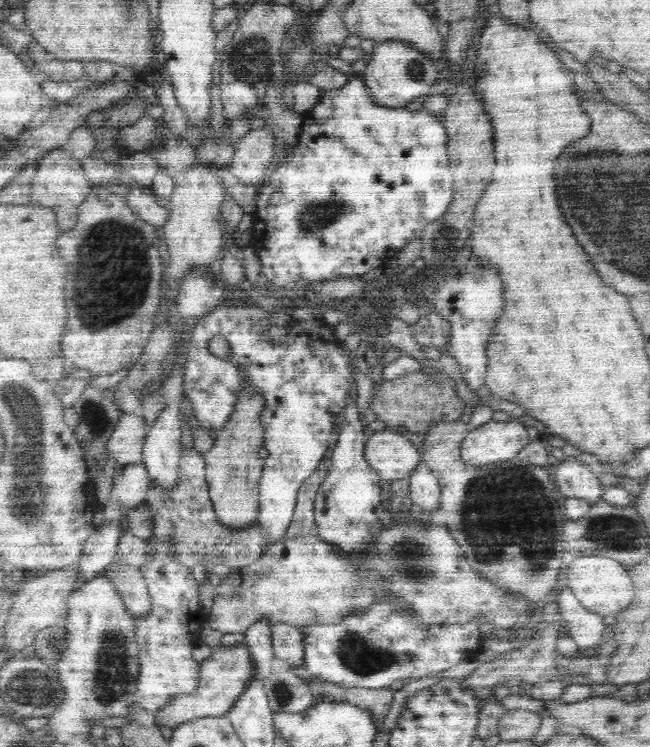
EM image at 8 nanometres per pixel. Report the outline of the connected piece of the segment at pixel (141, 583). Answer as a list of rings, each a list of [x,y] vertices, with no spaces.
[[[116,562],[108,565],[104,571],[132,616],[139,617],[150,610],[151,598],[148,598],[148,589],[138,567]]]

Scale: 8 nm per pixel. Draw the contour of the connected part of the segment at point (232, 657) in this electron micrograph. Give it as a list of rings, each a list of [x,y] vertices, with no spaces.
[[[242,643],[214,649],[210,657],[200,662],[196,692],[176,694],[160,712],[156,712],[158,726],[170,726],[175,729],[179,724],[192,719],[225,715],[236,704],[240,694],[244,694],[252,676],[254,663],[248,645]]]

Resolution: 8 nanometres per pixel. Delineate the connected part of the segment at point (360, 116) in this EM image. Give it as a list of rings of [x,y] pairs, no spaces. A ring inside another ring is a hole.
[[[351,76],[342,89],[331,89],[330,92],[323,92],[321,101],[311,111],[302,114],[307,123],[302,124],[300,130],[299,146],[290,154],[282,158],[279,167],[271,175],[270,180],[265,183],[264,179],[256,188],[256,212],[254,217],[254,236],[251,240],[253,248],[257,251],[261,264],[263,282],[270,281],[277,291],[289,294],[298,294],[307,286],[318,284],[318,281],[327,281],[338,277],[351,277],[363,275],[374,268],[384,267],[387,261],[397,256],[397,252],[410,244],[410,241],[420,234],[428,224],[437,221],[447,212],[448,205],[453,199],[453,172],[448,160],[447,144],[449,136],[443,122],[434,113],[424,110],[410,111],[404,107],[389,107],[378,105],[366,83],[359,76]]]

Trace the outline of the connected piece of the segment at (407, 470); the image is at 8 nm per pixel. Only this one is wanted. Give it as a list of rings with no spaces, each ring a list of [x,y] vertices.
[[[385,428],[366,441],[364,458],[386,486],[392,481],[409,479],[413,470],[423,464],[422,454],[404,432]]]

